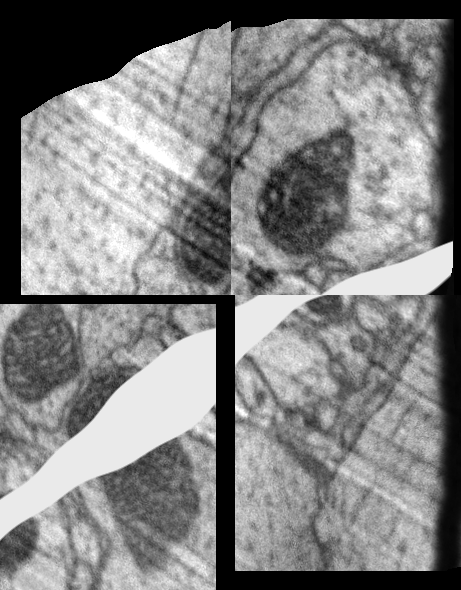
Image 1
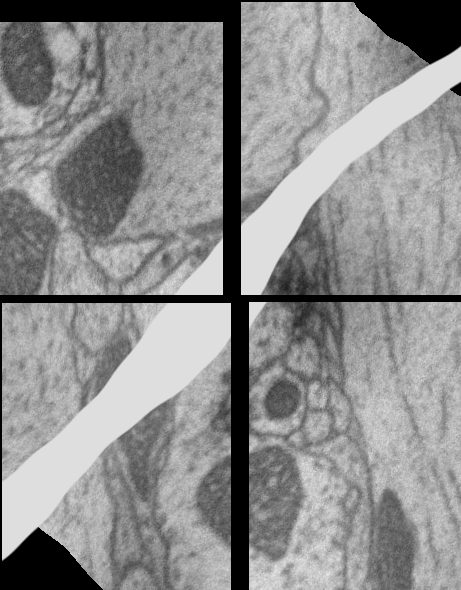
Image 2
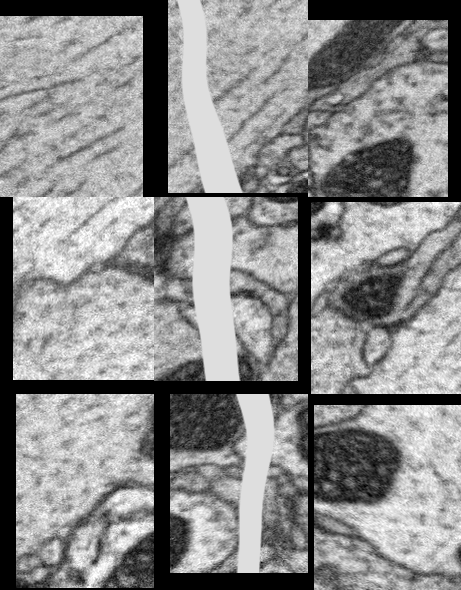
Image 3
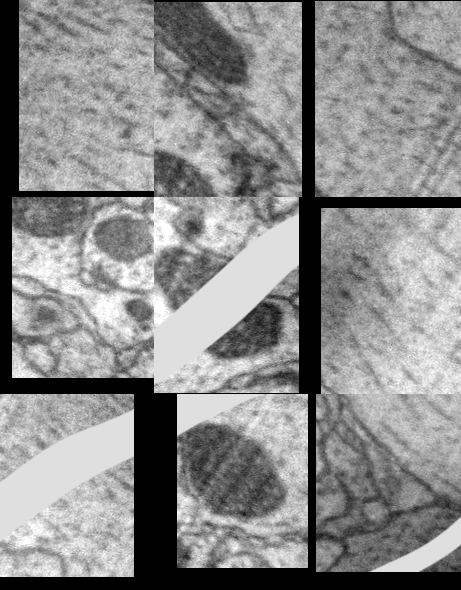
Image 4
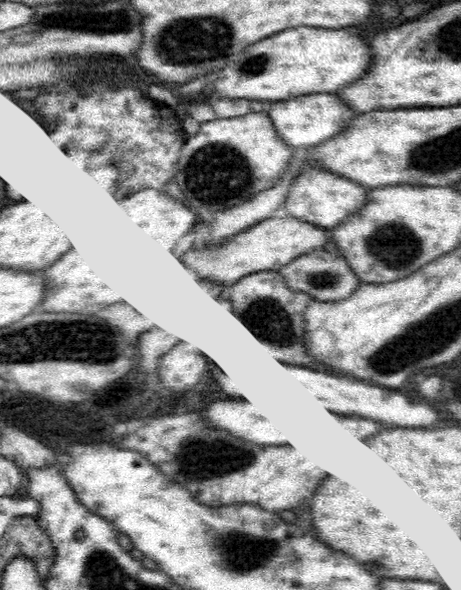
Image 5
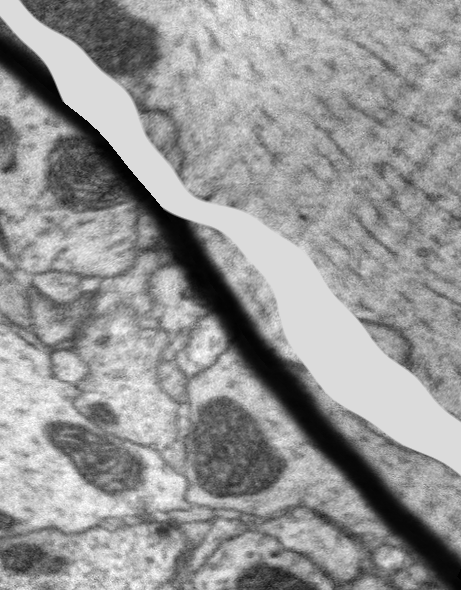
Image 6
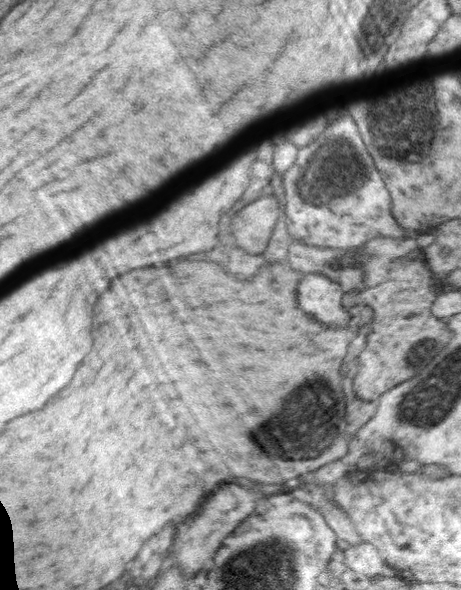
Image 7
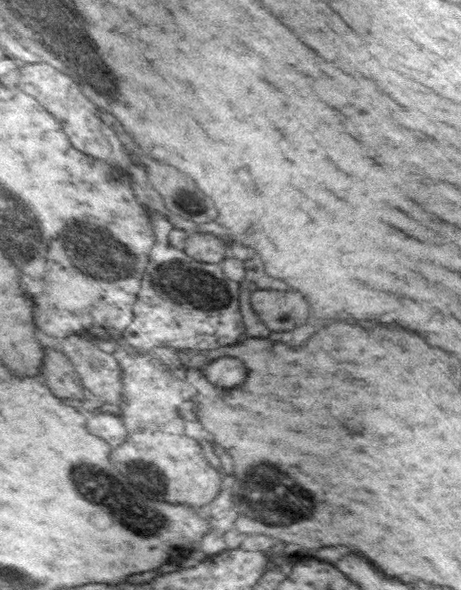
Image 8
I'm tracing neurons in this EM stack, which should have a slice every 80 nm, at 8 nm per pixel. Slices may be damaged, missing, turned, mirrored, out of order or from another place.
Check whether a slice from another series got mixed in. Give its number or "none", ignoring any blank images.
5

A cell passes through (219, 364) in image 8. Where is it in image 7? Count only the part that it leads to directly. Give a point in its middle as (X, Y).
(320, 298)

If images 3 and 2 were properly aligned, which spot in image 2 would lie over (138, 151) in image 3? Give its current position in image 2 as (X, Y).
(400, 357)

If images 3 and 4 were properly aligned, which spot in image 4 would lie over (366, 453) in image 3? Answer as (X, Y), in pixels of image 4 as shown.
(191, 275)

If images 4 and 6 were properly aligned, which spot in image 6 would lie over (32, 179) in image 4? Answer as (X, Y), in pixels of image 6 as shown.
(372, 160)

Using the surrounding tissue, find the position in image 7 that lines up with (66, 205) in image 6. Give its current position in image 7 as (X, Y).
(427, 149)

